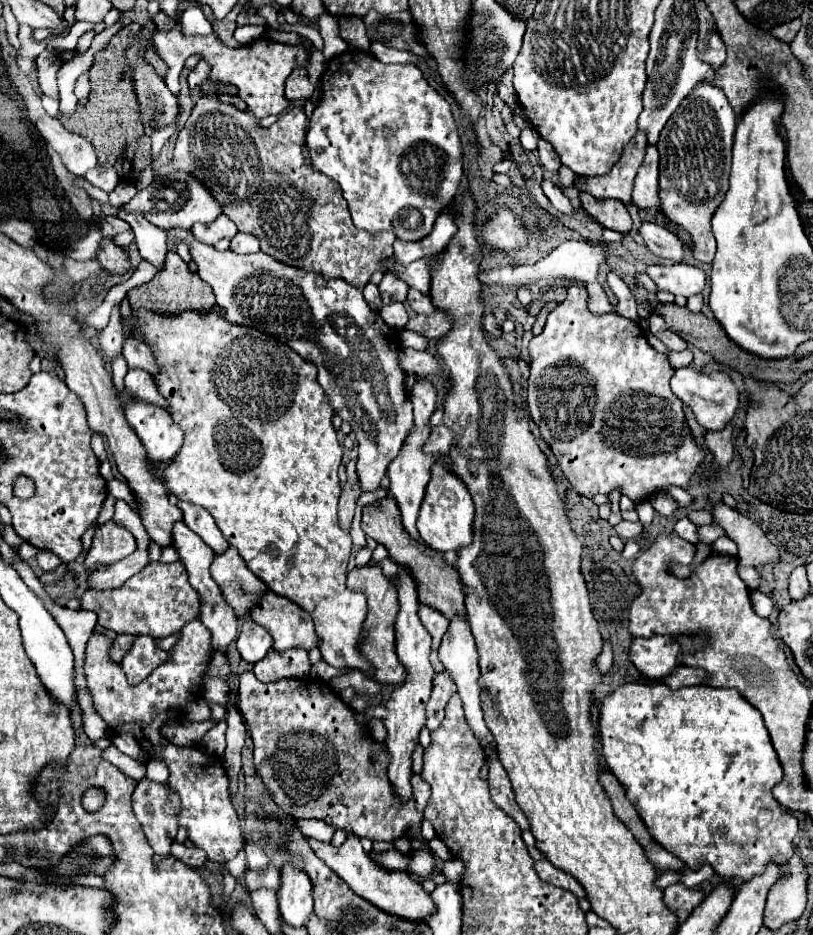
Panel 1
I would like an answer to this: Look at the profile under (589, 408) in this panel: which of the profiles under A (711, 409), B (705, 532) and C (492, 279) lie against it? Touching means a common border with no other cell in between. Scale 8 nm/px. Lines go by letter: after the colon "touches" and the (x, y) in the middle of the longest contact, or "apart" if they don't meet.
A: touches (673, 391)
B: apart
C: touches (588, 298)

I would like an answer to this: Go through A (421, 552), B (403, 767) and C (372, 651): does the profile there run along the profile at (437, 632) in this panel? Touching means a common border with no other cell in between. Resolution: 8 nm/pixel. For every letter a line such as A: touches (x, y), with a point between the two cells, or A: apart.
A: touches (436, 609)
B: touches (424, 627)
C: apart

